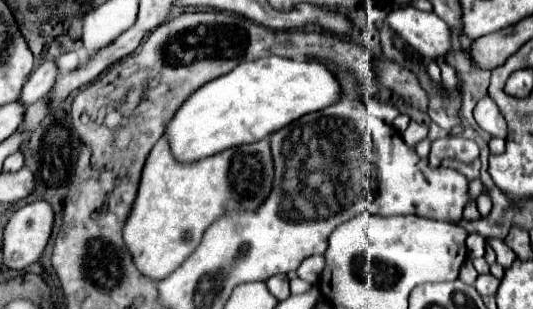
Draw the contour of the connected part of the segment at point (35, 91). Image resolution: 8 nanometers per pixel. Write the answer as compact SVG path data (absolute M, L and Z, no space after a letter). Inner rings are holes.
M44 61L30 77L28 77L28 85L24 85L22 89L22 103L24 105L30 105L30 103L36 103L40 101L42 97L48 95L48 91L54 87L56 83L56 77L58 77L58 67L56 67L56 61Z

